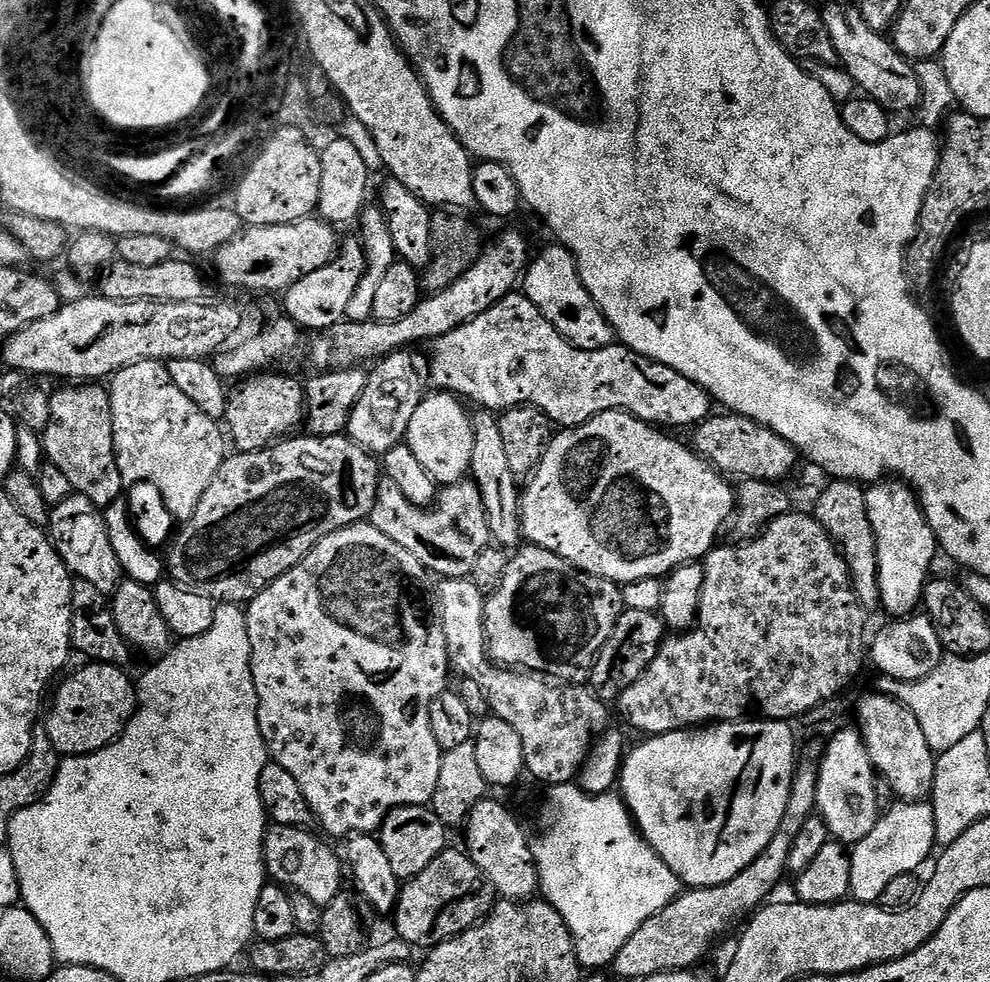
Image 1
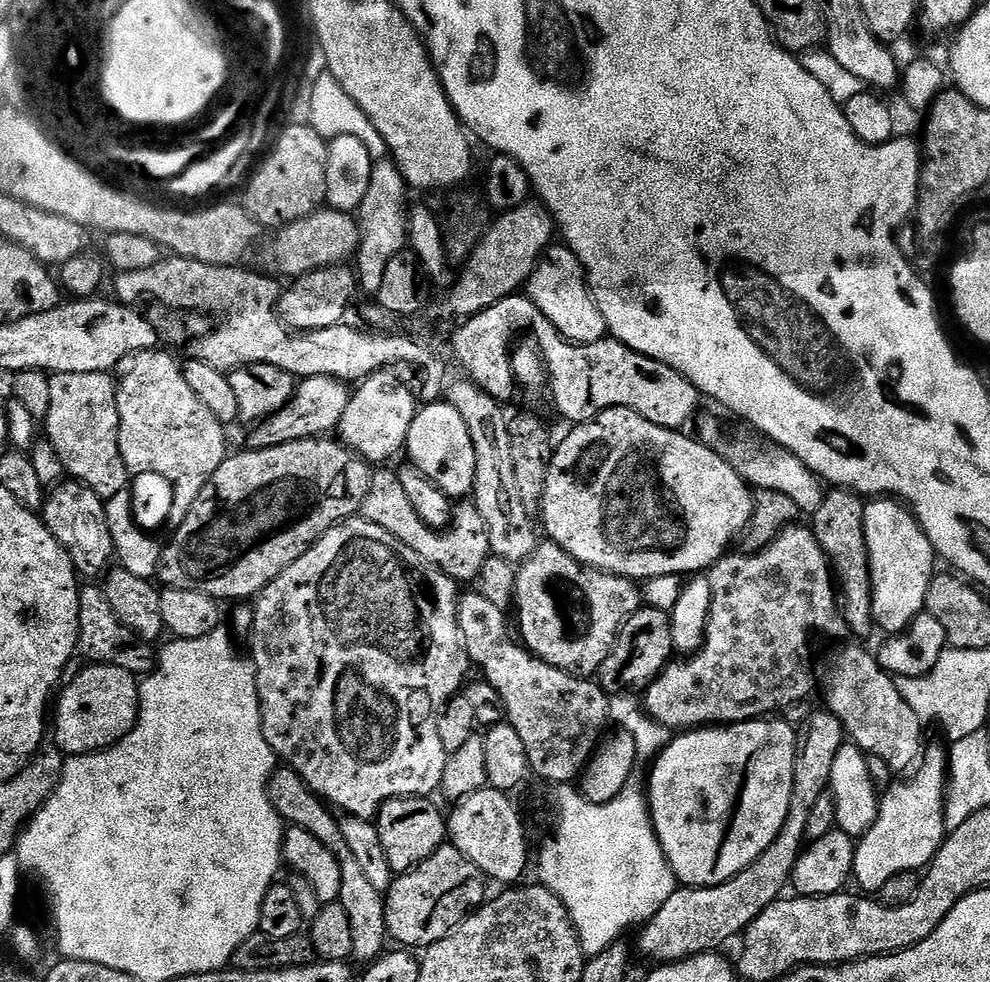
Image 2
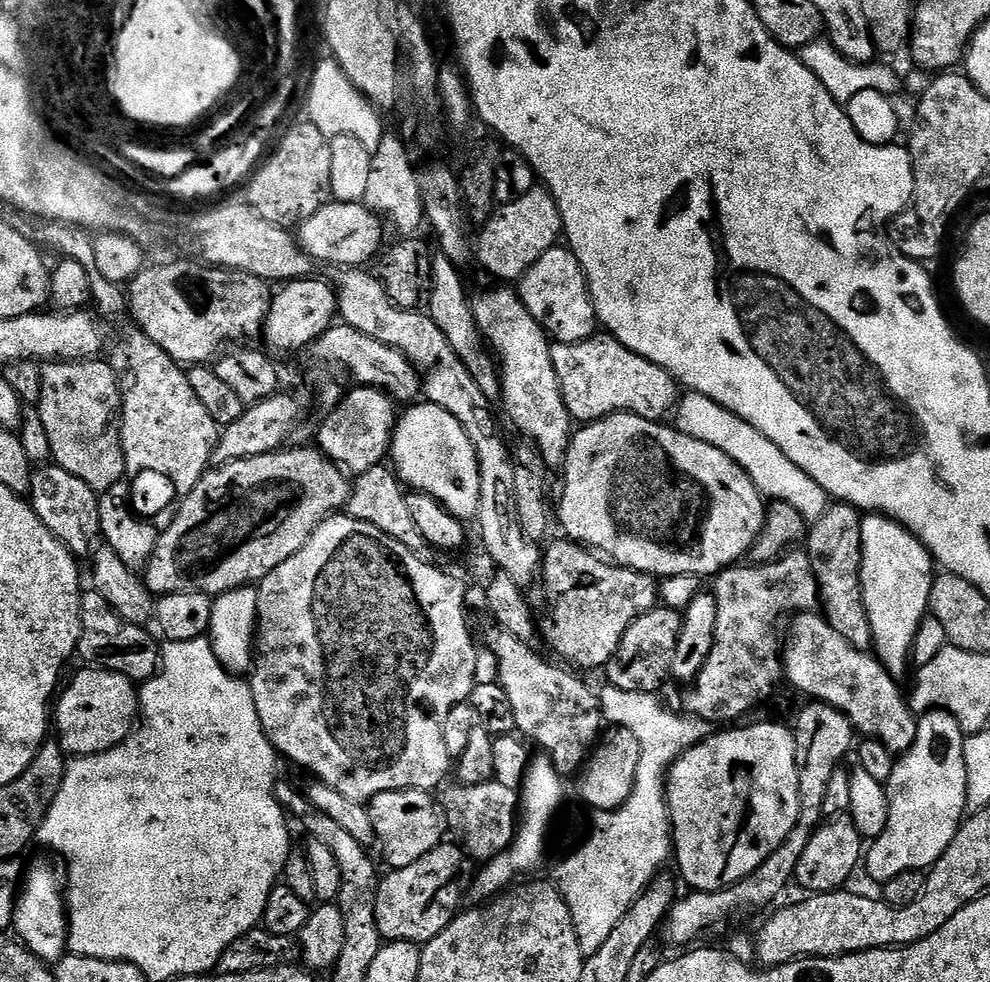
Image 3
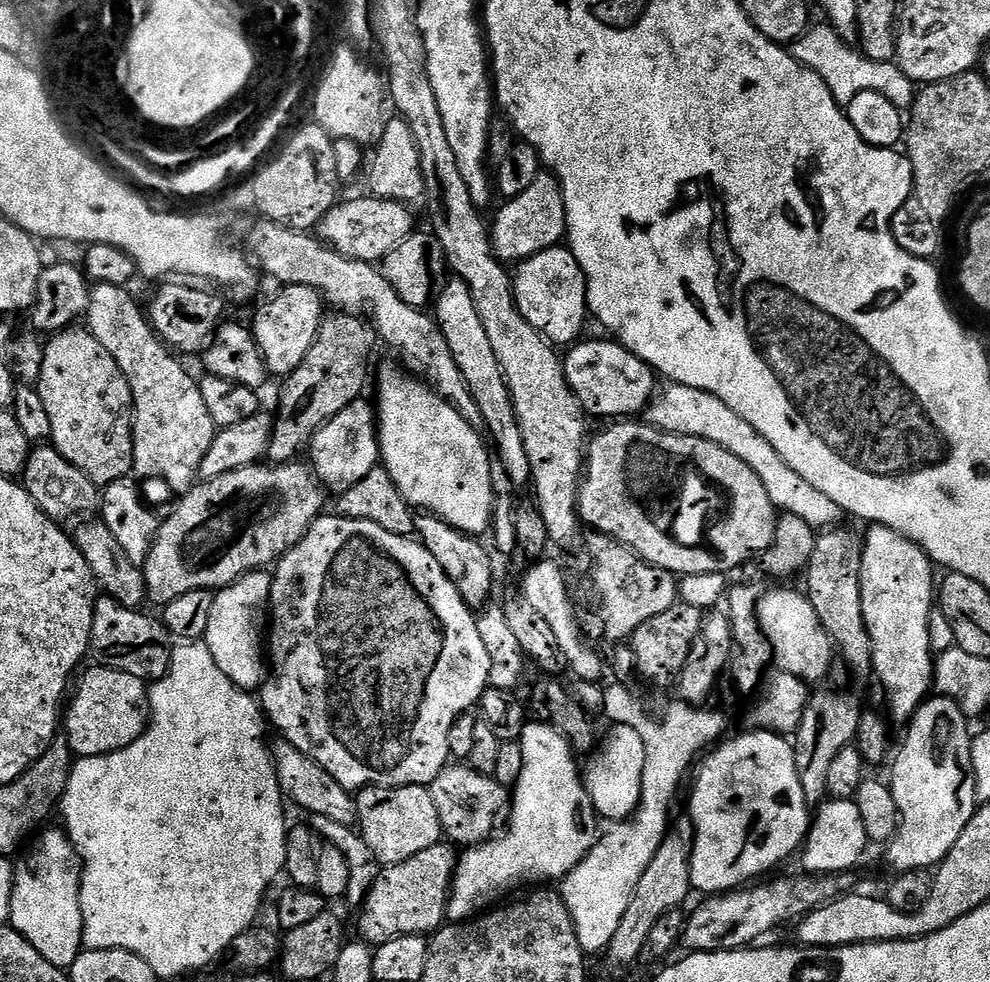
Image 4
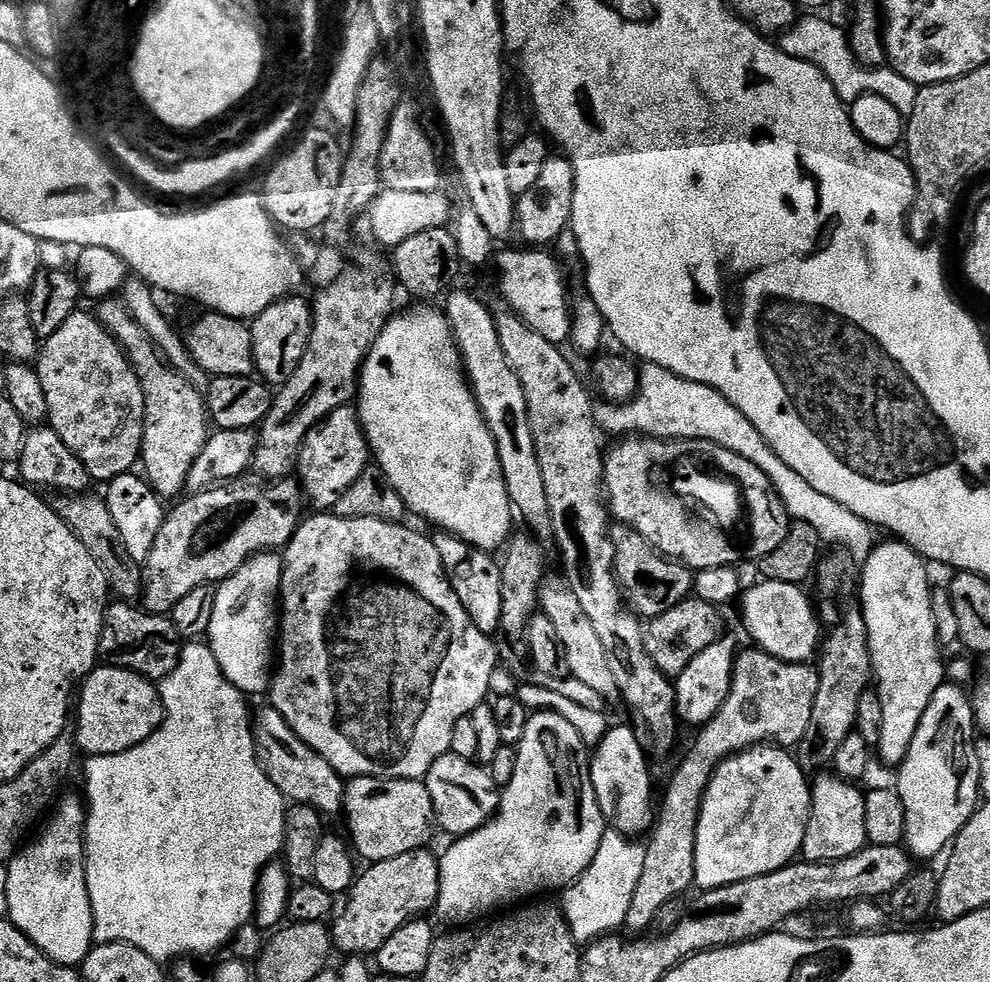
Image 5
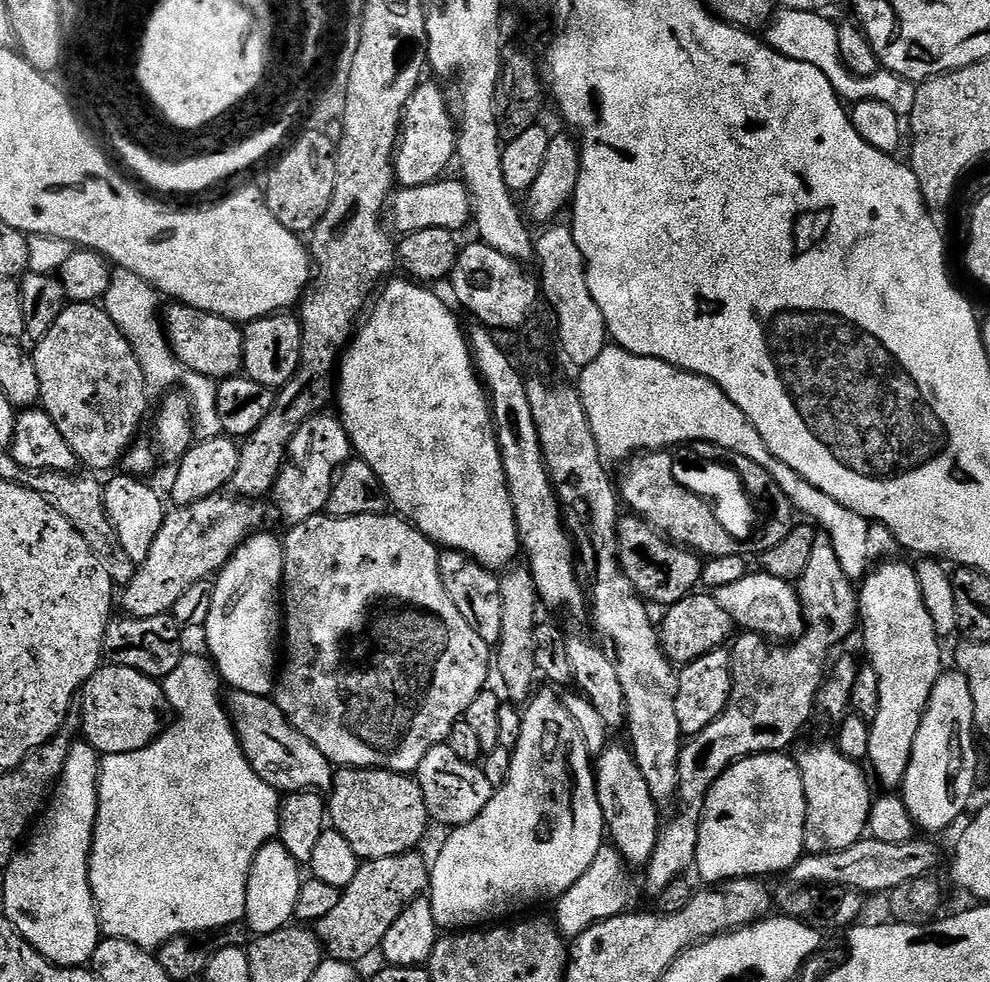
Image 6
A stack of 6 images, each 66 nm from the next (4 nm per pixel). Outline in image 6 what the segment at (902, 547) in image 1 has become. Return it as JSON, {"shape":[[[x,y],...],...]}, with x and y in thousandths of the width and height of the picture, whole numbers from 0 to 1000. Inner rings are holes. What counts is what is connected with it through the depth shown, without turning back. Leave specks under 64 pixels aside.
{"shape":[[[893,572],[890,578],[882,577],[867,603],[873,656],[881,671],[878,672],[879,678],[887,686],[889,708],[887,727],[879,734],[881,746],[876,777],[881,778],[886,792],[897,804],[908,803],[916,792],[927,739],[937,722],[943,695],[947,695],[952,683],[952,652],[945,647],[939,621],[935,621],[925,579],[920,573],[901,573],[905,572]]]}

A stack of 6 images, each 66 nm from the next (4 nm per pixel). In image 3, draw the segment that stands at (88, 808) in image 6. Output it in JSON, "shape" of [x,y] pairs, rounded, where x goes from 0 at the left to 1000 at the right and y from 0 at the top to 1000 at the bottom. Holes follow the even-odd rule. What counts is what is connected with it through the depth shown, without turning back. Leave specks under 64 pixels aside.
{"shape":[[[53,880],[27,881],[22,896],[22,907],[16,919],[14,949],[39,978],[60,980],[69,969],[69,926],[67,924],[67,896],[57,889]]]}

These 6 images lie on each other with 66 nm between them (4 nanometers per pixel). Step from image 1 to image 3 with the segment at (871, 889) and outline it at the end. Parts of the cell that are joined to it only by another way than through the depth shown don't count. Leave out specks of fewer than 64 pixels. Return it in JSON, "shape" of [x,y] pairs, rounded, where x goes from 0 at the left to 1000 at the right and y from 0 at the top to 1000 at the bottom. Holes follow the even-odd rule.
{"shape":[[[946,723],[932,726],[925,739],[924,758],[920,764],[905,774],[902,788],[895,797],[897,808],[897,840],[890,851],[880,856],[875,868],[877,892],[886,898],[907,894],[912,888],[928,888],[940,885],[952,870],[964,857],[970,840],[979,826],[977,807],[977,778],[974,767],[976,746],[958,724]]]}

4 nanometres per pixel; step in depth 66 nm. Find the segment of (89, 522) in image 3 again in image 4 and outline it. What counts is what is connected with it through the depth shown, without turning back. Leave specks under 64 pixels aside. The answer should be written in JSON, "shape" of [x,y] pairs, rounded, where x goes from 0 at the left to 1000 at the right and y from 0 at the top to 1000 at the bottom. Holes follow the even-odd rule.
{"shape":[[[48,450],[31,457],[22,482],[22,492],[30,507],[34,507],[40,518],[62,536],[68,535],[68,530],[84,531],[101,516],[103,501],[99,494],[91,491],[91,487],[87,487],[87,483],[79,479],[79,475],[67,470],[61,459]]]}

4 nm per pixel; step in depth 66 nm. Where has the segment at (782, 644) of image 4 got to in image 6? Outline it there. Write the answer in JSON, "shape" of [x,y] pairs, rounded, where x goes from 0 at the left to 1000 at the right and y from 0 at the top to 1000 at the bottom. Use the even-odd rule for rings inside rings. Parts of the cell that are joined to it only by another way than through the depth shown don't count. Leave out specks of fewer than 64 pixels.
{"shape":[[[761,581],[737,597],[722,600],[721,606],[725,617],[737,625],[740,636],[748,635],[752,644],[763,644],[780,654],[799,654],[812,645],[812,618],[808,616],[807,602],[797,592],[782,589],[777,582]]]}

